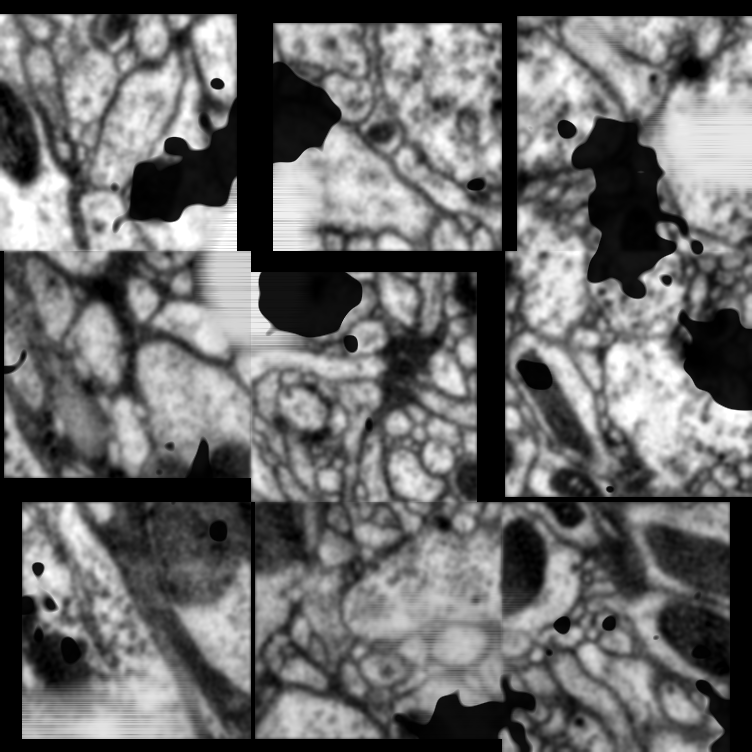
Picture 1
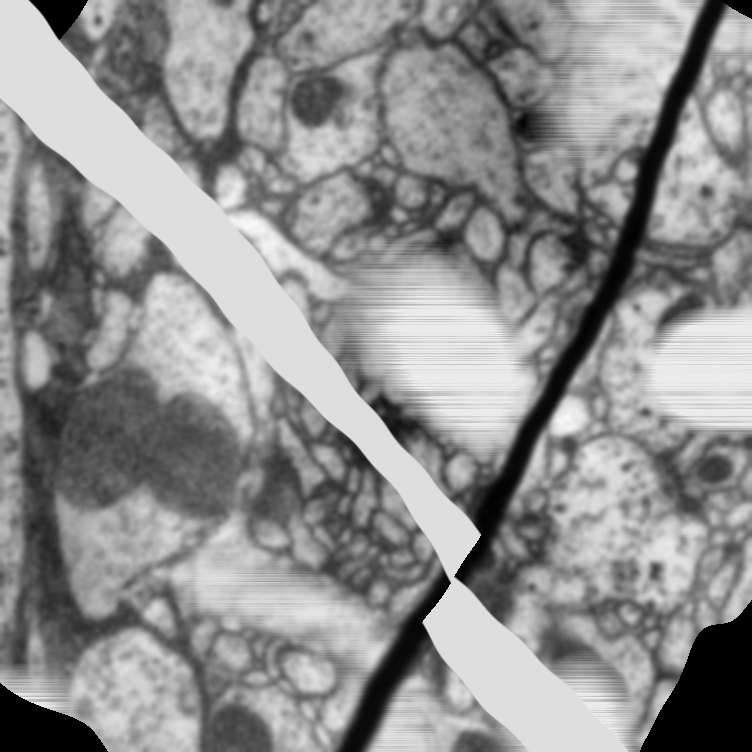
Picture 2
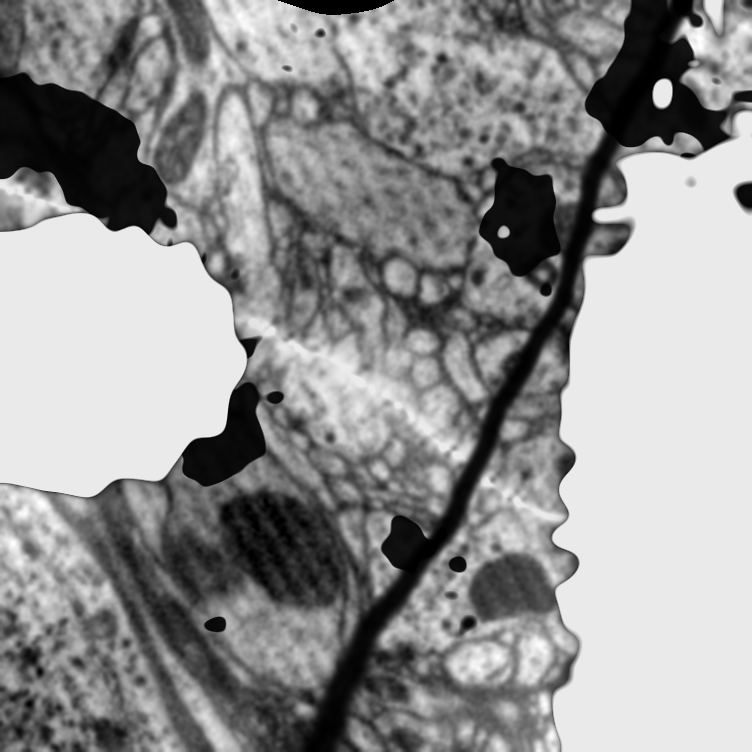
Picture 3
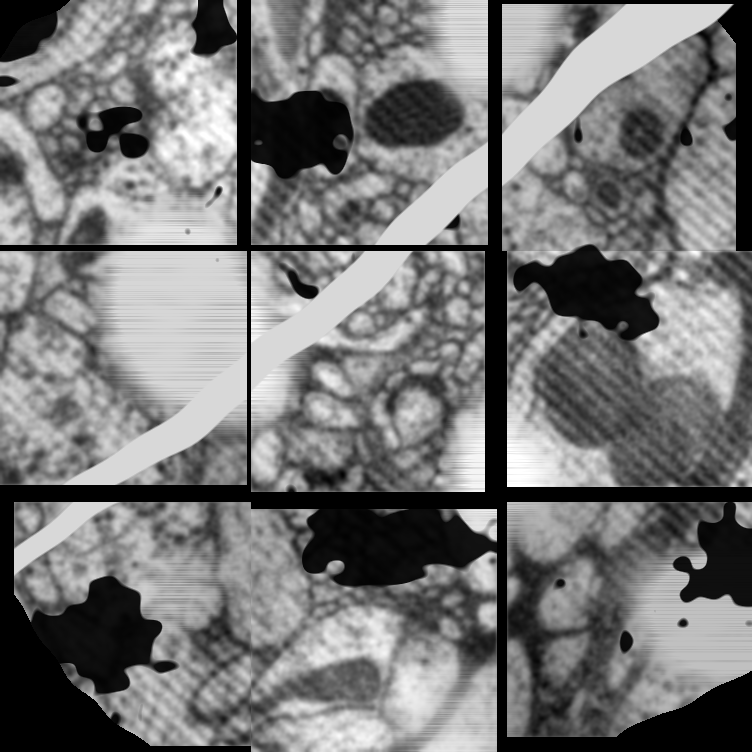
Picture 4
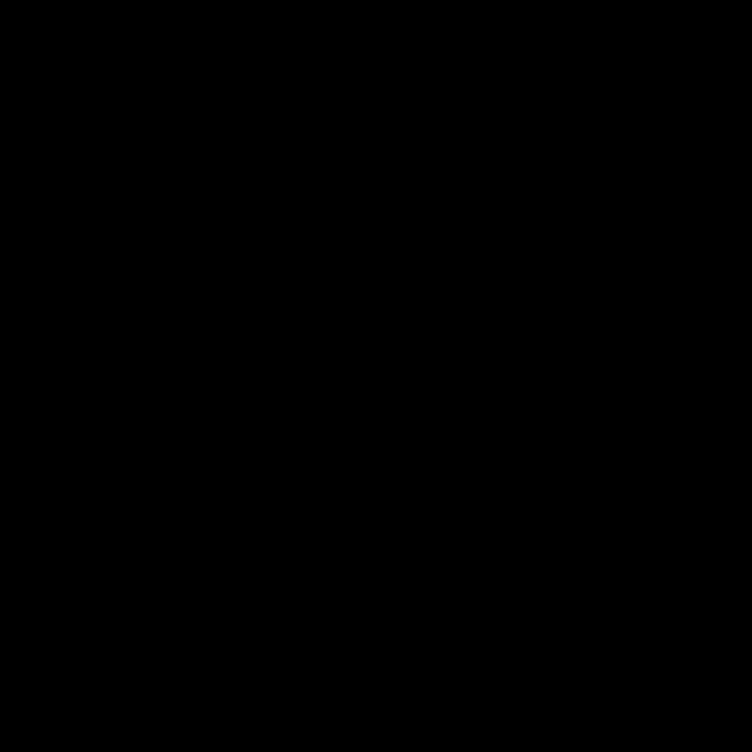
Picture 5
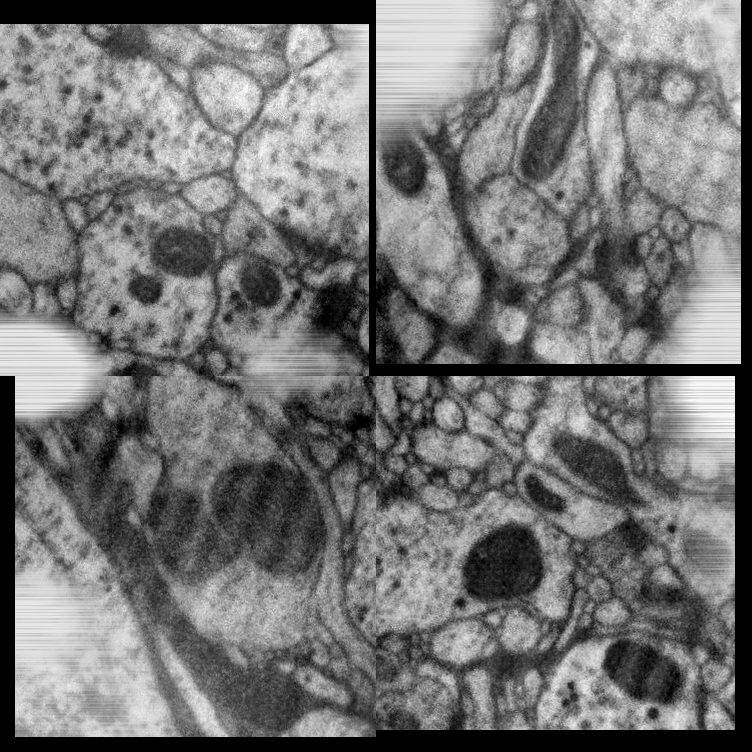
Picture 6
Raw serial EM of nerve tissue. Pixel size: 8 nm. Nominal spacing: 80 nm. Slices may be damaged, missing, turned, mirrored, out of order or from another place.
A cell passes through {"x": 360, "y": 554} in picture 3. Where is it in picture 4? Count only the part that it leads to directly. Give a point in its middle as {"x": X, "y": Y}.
{"x": 473, "y": 351}

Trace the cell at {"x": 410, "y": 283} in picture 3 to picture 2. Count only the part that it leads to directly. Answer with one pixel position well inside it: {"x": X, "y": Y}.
{"x": 484, "y": 234}

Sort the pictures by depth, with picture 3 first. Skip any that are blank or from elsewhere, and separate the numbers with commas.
3, 6, 4, 1, 2

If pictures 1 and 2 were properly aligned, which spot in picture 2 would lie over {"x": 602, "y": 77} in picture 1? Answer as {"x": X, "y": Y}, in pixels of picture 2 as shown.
{"x": 726, "y": 176}

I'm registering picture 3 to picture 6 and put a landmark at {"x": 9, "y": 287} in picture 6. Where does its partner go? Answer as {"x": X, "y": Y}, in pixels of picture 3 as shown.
{"x": 396, "y": 263}

